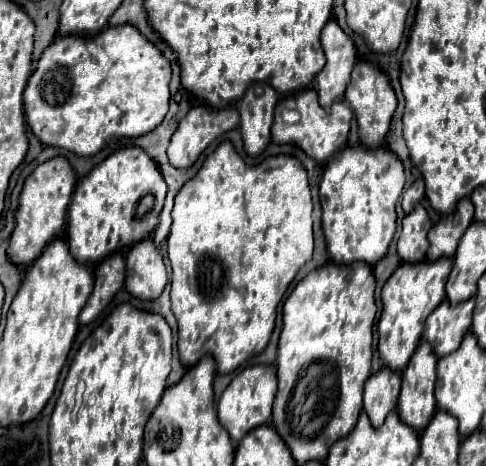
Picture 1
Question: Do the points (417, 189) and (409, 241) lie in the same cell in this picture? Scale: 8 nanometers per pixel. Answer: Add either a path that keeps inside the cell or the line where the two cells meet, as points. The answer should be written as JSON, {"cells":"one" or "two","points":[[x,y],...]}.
{"cells":"two","points":[[406,214],[409,214],[420,203]]}

